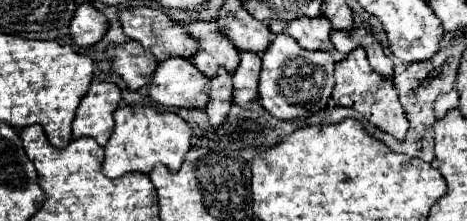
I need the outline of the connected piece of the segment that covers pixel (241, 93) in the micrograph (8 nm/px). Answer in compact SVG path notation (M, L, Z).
M240 53L240 65L234 71L234 103L248 109L258 99L258 75L262 63L256 53Z

